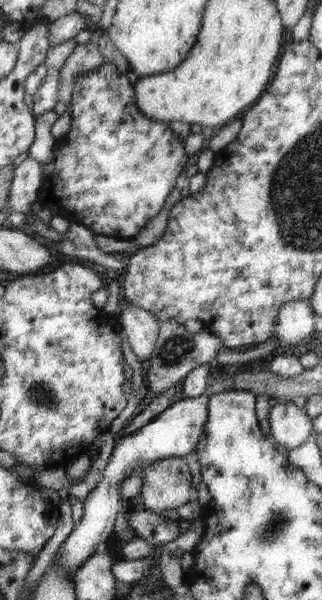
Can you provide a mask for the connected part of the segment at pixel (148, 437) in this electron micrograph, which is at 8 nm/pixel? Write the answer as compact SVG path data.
M209 397L184 398L176 401L163 413L158 415L155 421L132 433L116 443L109 455L107 467L102 472L99 483L88 493L84 499L84 515L66 541L62 543L56 552L52 564L62 570L68 578L74 577L74 572L82 567L94 552L103 547L111 537L114 530L115 519L122 506L122 493L120 493L120 482L137 468L151 465L156 461L167 458L186 458L192 451L197 450L197 443L204 432L208 420Z

